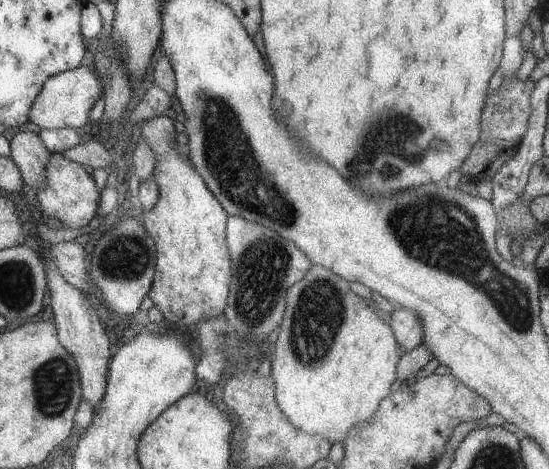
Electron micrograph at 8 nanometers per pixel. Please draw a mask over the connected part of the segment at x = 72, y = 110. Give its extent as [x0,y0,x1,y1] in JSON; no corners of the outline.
[27,66,101,130]

